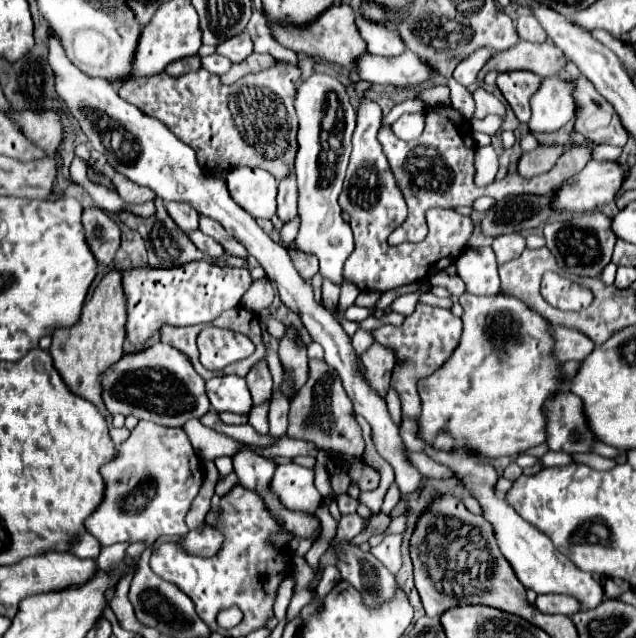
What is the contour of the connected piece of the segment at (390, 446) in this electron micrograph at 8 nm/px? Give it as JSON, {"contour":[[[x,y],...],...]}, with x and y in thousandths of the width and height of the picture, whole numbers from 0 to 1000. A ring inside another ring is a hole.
{"contour":[[[77,58],[77,86],[74,96],[86,114],[86,143],[105,165],[108,177],[121,187],[127,205],[137,212],[143,230],[165,243],[171,249],[171,259],[206,281],[215,290],[234,293],[250,306],[256,315],[281,315],[297,318],[303,328],[310,328],[316,337],[325,337],[338,346],[344,346],[354,362],[369,371],[388,393],[398,400],[407,415],[417,422],[420,434],[432,444],[442,472],[448,481],[454,481],[461,491],[467,491],[489,522],[492,534],[505,538],[511,547],[511,566],[520,572],[533,591],[539,594],[539,603],[546,610],[546,619],[552,622],[558,635],[558,647],[571,650],[583,666],[583,685],[605,723],[612,723],[621,735],[621,754],[631,766],[631,773],[653,770],[662,760],[662,741],[640,723],[637,716],[637,697],[627,685],[627,669],[615,660],[615,650],[608,644],[605,629],[596,629],[577,603],[571,603],[571,582],[564,575],[564,566],[558,560],[558,547],[552,541],[552,531],[539,519],[539,513],[527,503],[527,497],[492,466],[492,450],[470,434],[464,425],[458,403],[451,390],[429,378],[414,359],[404,353],[404,346],[376,328],[369,315],[363,315],[357,303],[354,284],[344,277],[329,274],[319,268],[310,255],[307,237],[291,227],[285,218],[278,218],[263,199],[256,199],[253,190],[231,183],[225,174],[219,174],[212,165],[200,161],[187,152],[184,136],[168,124],[146,124],[137,121],[131,111],[124,111],[112,96],[105,96],[105,86],[99,83],[99,74],[86,58]],[[171,202],[171,205],[168,205]]]}

